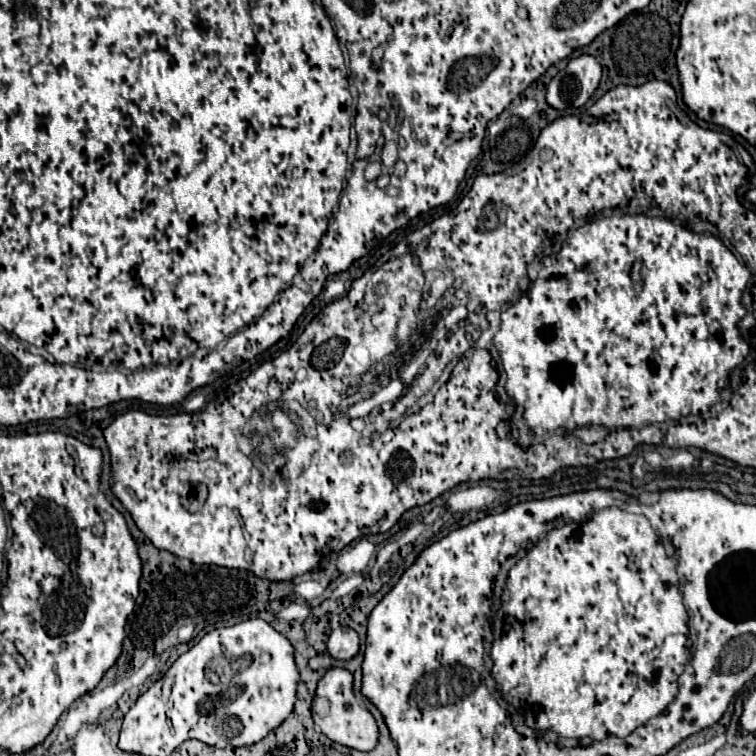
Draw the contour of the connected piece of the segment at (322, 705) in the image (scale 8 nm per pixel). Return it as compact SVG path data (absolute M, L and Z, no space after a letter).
M331 667L325 671L325 675L317 683L317 691L311 703L311 717L315 725L321 727L323 735L327 735L331 741L357 749L357 751L371 751L377 743L377 725L373 715L363 709L359 703L355 703L353 695L353 675L347 669Z

